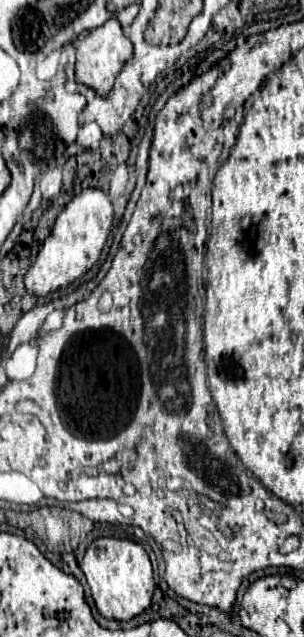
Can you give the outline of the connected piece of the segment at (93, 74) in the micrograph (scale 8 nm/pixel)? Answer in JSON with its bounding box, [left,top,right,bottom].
[76,18,132,96]

